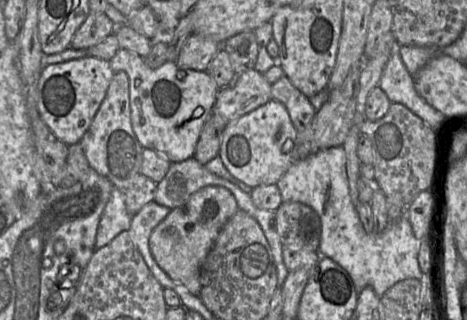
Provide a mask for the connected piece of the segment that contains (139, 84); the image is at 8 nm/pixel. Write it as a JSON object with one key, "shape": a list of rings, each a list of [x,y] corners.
{"shape":[[[119,49],[109,61],[114,73],[123,71],[129,78],[129,97],[131,109],[131,123],[133,131],[144,148],[153,149],[166,157],[171,163],[181,162],[192,158],[195,154],[197,142],[207,119],[211,116],[217,99],[219,88],[214,79],[206,71],[184,69],[184,79],[177,78],[178,67],[176,61],[167,61],[156,69],[151,69],[144,62],[144,58],[135,52]]]}

